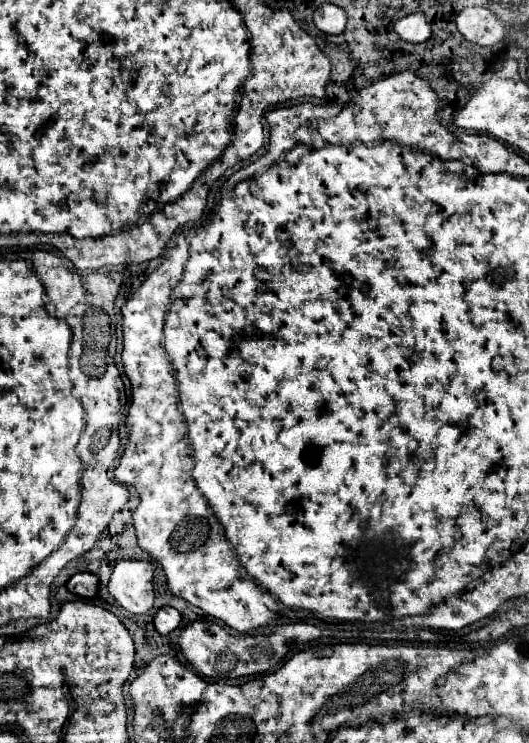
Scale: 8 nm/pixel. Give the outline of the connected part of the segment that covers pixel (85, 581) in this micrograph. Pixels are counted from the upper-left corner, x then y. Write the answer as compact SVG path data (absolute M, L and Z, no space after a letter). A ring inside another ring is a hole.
M76 573L74 577L70 577L66 587L70 593L74 593L78 597L92 599L98 591L98 577L92 573Z

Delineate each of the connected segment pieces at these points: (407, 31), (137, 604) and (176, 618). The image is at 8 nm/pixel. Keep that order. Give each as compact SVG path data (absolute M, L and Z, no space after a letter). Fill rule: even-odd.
M416 11L416 13L402 17L400 21L396 21L394 29L404 41L410 41L410 43L424 43L432 35L432 29L430 29L422 11Z
M118 561L108 581L108 593L130 613L148 613L154 605L152 565L148 561Z
M162 607L154 615L154 627L160 635L172 633L180 625L180 613L174 607Z

